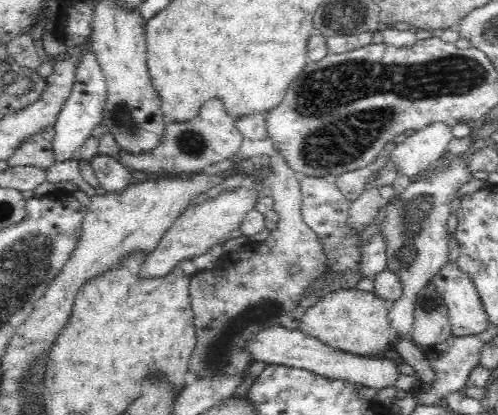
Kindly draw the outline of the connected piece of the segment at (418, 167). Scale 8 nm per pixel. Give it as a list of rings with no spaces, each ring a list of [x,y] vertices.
[[[438,122],[407,135],[391,152],[391,161],[397,163],[401,175],[415,175],[427,170],[440,159],[453,139],[452,129]]]

